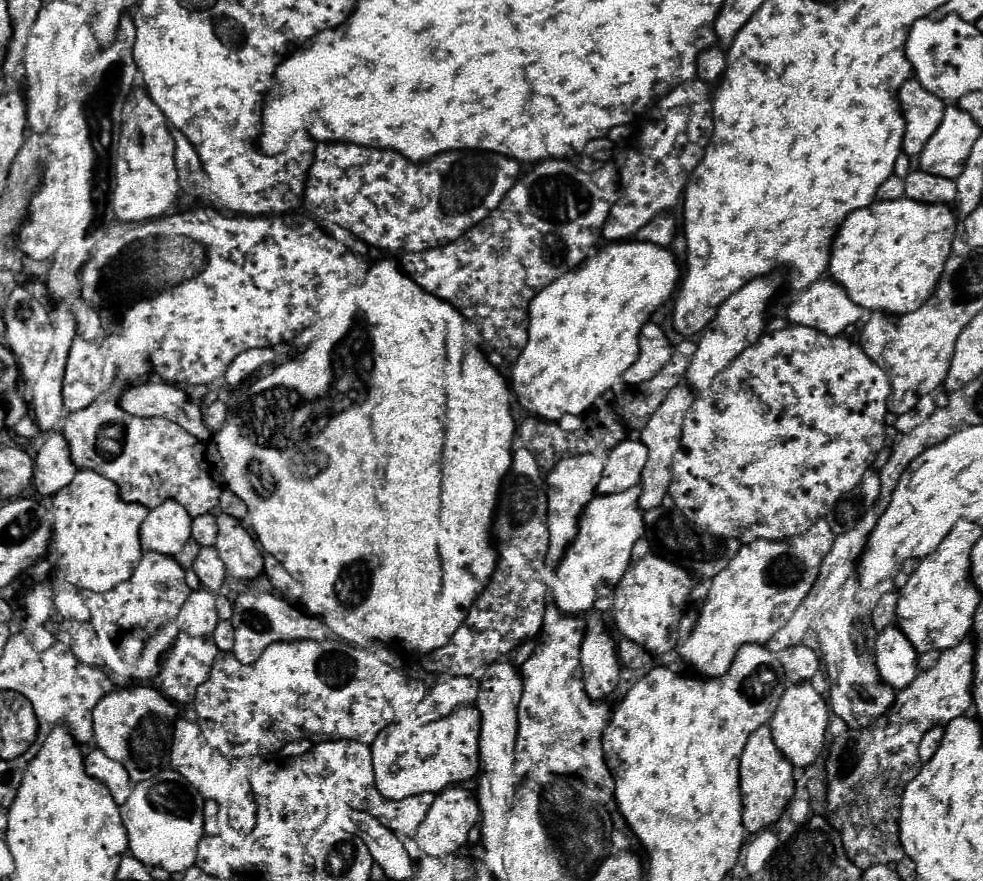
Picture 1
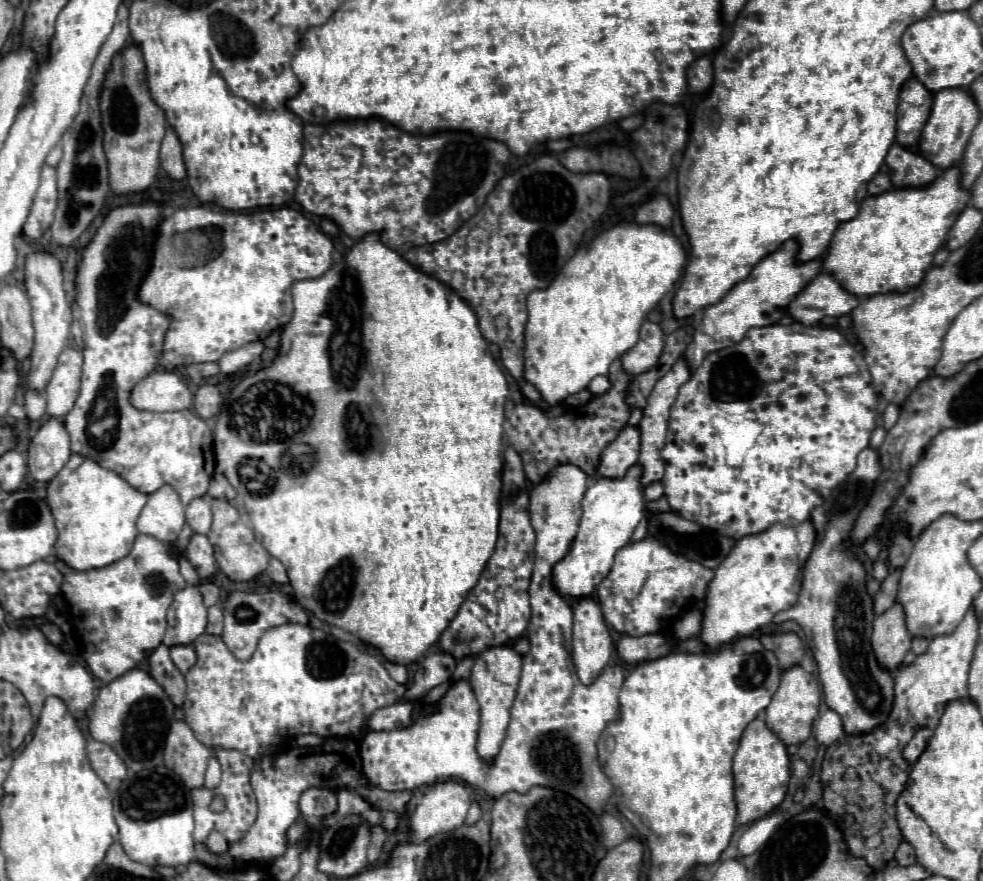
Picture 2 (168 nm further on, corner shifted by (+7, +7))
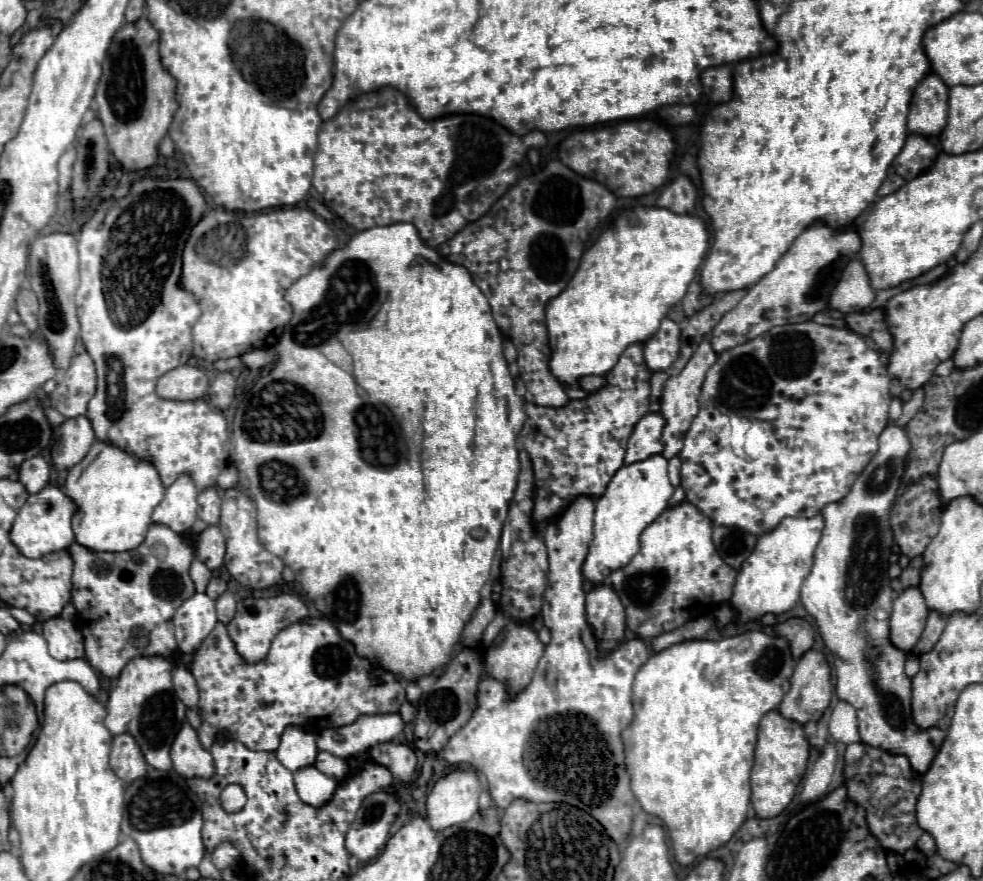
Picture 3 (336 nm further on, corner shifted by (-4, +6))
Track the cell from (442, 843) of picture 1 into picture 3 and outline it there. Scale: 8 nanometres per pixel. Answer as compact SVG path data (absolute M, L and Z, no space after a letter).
M457 769L457 771L443 775L427 797L427 817L429 817L429 823L433 825L433 829L441 831L441 829L469 821L479 809L477 799L479 799L481 789L483 789L483 783L475 769Z

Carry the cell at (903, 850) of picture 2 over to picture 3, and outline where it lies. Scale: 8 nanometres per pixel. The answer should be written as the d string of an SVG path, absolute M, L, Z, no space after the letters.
M923 833L915 845L919 851L923 851L927 857L935 853L935 839L929 835L929 833Z

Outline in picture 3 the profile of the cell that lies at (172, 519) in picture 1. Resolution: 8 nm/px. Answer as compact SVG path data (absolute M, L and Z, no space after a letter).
M189 475L177 477L177 481L167 487L163 501L153 511L153 523L169 525L175 533L189 533L193 521L197 519L197 489Z

